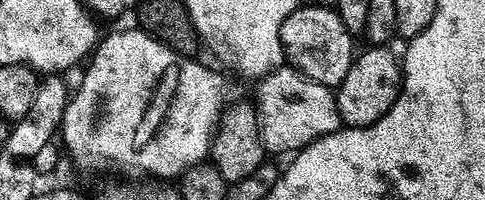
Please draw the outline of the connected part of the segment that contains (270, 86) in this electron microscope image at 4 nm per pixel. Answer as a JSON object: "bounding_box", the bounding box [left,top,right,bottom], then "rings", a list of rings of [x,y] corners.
{"bounding_box":[255,76,332,154],"rings":[[[299,76],[272,77],[259,77],[255,81],[256,128],[260,148],[265,154],[271,154],[271,152],[293,154],[332,130],[326,110],[326,92],[328,90],[325,85]]]}

